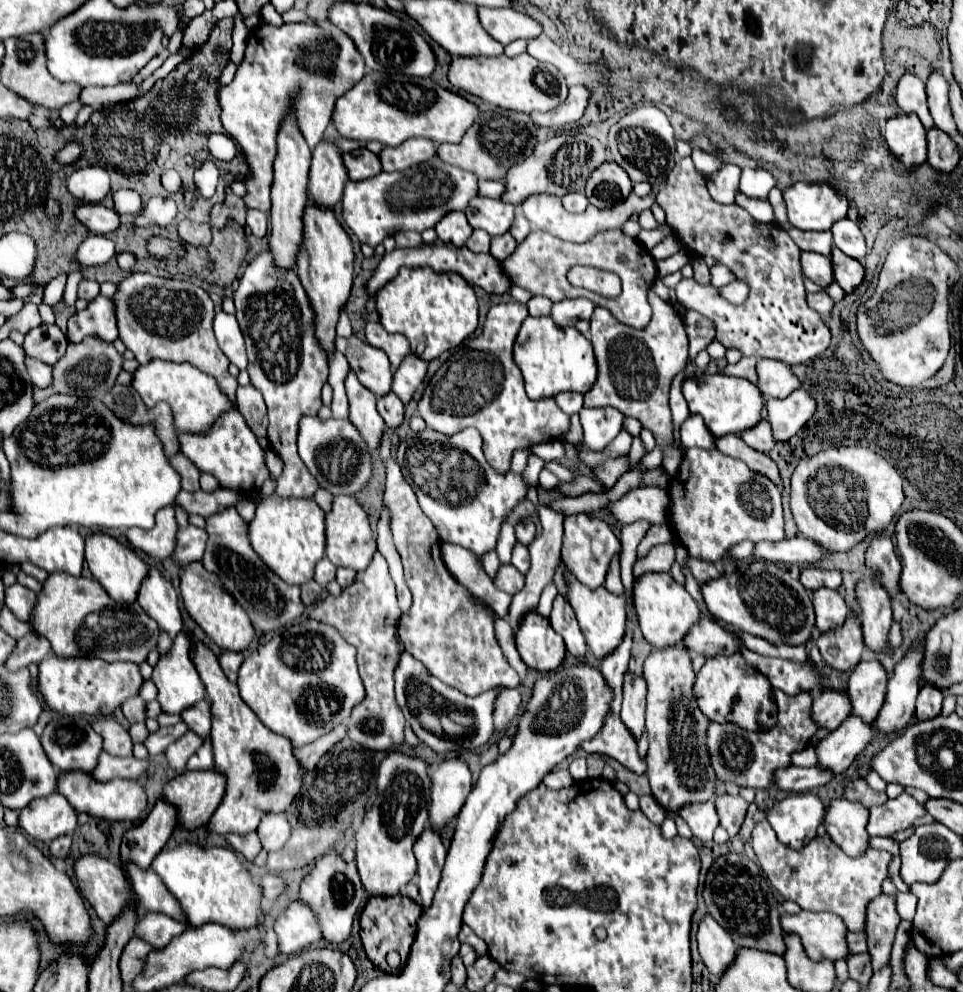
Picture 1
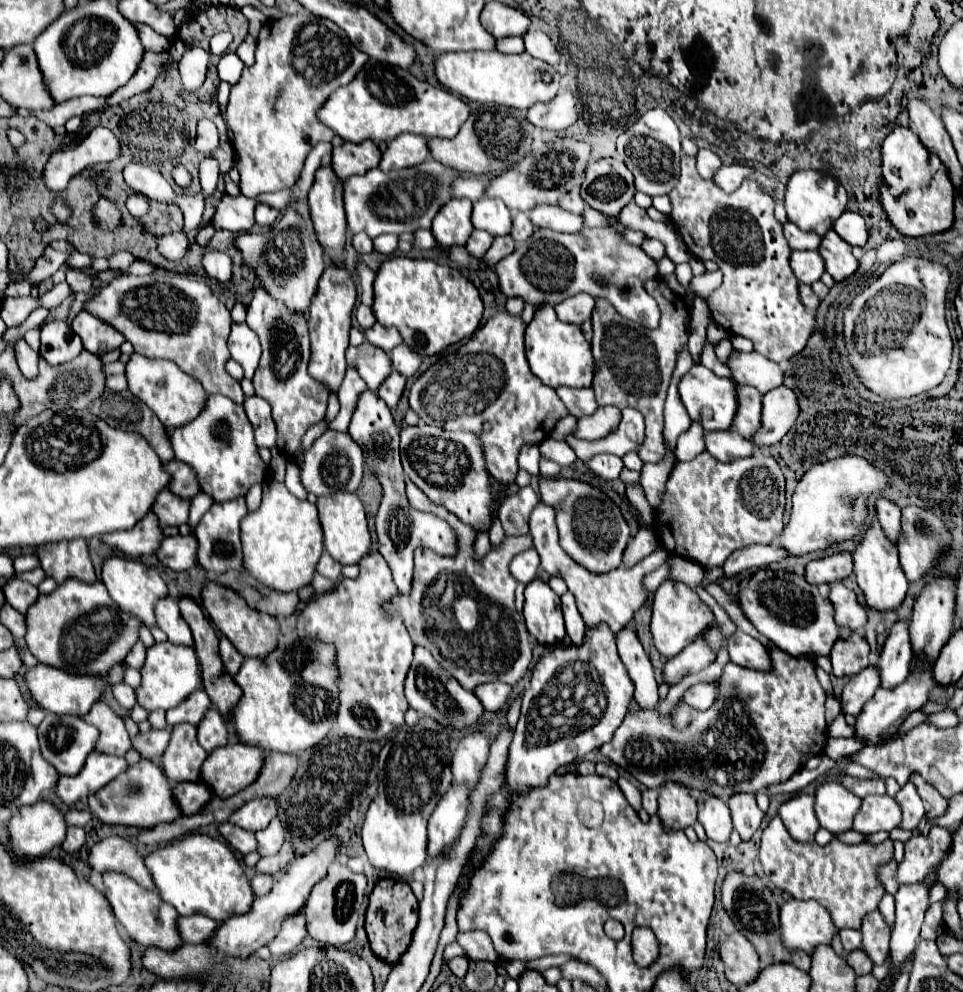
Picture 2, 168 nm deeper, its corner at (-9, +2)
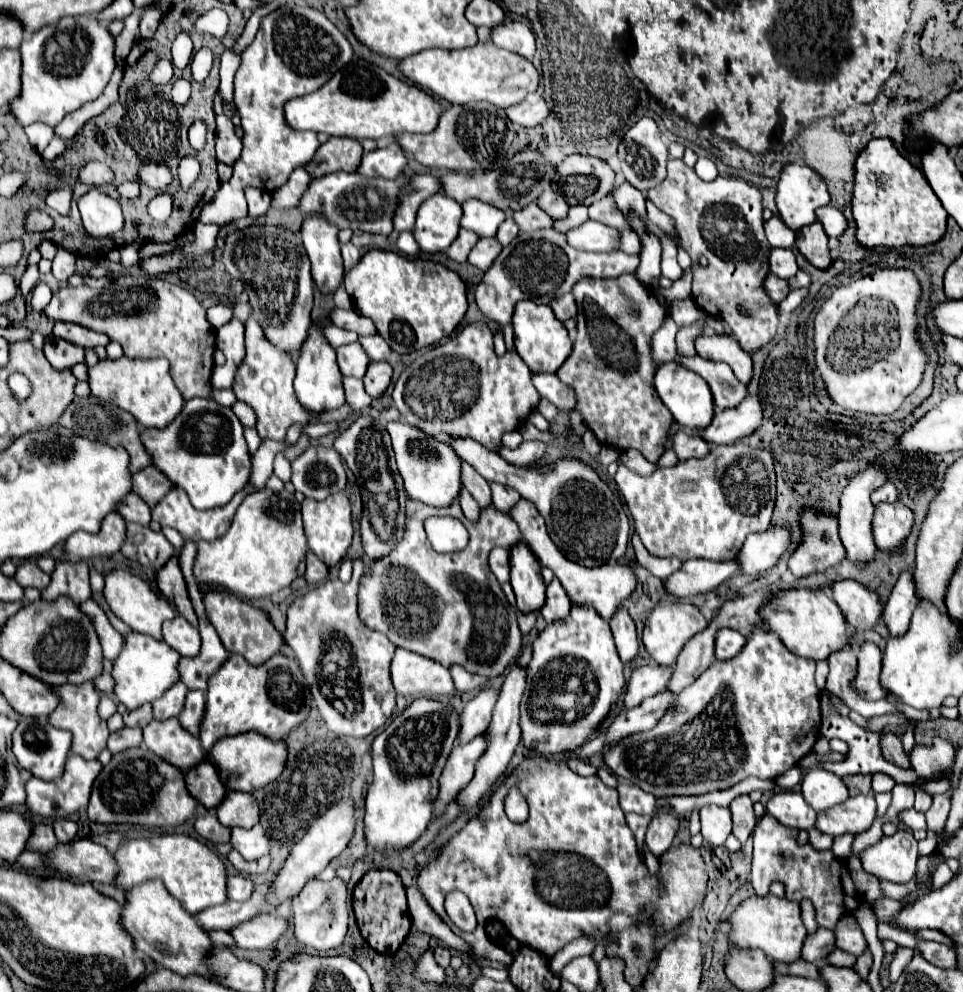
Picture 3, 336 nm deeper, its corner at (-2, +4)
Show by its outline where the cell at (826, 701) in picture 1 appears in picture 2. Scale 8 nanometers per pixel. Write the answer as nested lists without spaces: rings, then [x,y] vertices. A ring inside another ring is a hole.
[[[869,664],[869,668],[865,668],[863,672],[851,676],[841,692],[843,714],[857,716],[859,708],[863,708],[863,704],[875,694],[877,688],[879,688],[879,674],[873,664]]]

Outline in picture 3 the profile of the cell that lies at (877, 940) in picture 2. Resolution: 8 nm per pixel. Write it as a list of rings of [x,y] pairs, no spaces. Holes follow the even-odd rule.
[[[844,914],[844,918],[840,918],[840,922],[834,928],[834,934],[836,934],[836,948],[846,950],[854,956],[860,956],[868,946],[860,926],[856,924],[854,916],[850,916],[850,914]]]

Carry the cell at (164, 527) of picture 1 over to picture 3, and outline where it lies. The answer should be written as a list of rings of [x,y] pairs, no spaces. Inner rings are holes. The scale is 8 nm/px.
[[[110,512],[102,518],[96,534],[72,534],[72,538],[64,544],[62,560],[78,564],[94,556],[112,556],[120,550],[120,542],[124,542],[124,530],[126,524],[120,514]]]

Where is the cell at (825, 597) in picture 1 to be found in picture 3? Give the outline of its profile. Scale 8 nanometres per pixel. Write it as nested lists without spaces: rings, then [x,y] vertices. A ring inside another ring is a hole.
[[[838,580],[832,584],[832,598],[844,610],[854,630],[872,630],[884,612],[880,596],[856,580]]]

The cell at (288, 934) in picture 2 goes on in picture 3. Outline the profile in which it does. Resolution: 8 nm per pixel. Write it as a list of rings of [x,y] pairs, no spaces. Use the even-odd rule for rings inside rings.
[[[262,914],[258,918],[252,918],[248,922],[242,922],[240,926],[228,930],[234,938],[238,948],[268,948],[272,942],[276,942],[288,928],[288,920],[278,918],[274,914]]]

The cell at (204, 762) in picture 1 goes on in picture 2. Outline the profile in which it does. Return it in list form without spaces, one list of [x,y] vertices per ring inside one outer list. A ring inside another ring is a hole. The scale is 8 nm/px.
[[[211,706],[211,712],[207,712],[207,716],[203,718],[203,724],[197,726],[197,732],[199,732],[199,744],[209,754],[229,742],[227,722],[223,720],[223,716],[215,706]]]

